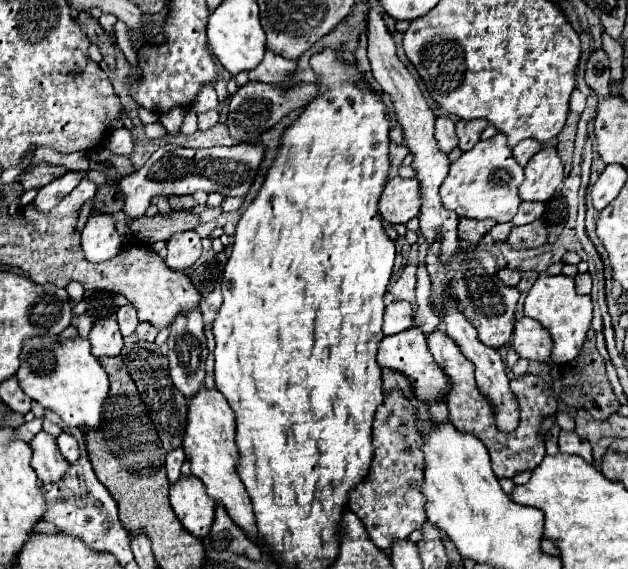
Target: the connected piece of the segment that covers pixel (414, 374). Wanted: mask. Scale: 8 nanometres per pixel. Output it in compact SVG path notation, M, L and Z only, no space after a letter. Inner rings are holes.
M409 328L401 334L393 334L393 336L385 336L379 344L379 354L377 354L377 362L379 366L387 366L393 370L399 370L403 374L407 374L415 386L415 396L423 402L431 402L431 400L441 400L445 398L445 394L449 392L449 380L447 376L441 372L441 368L435 364L429 348L427 348L427 340L423 336L423 332L419 328Z

